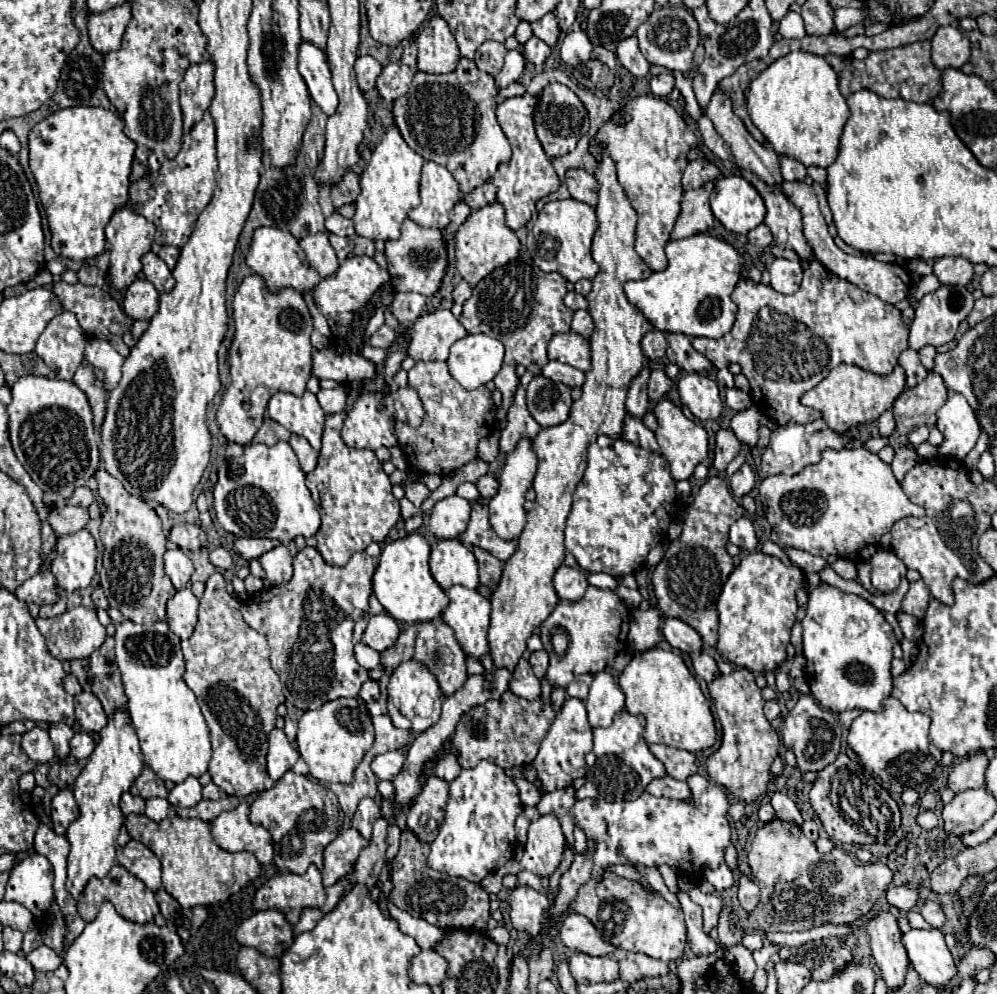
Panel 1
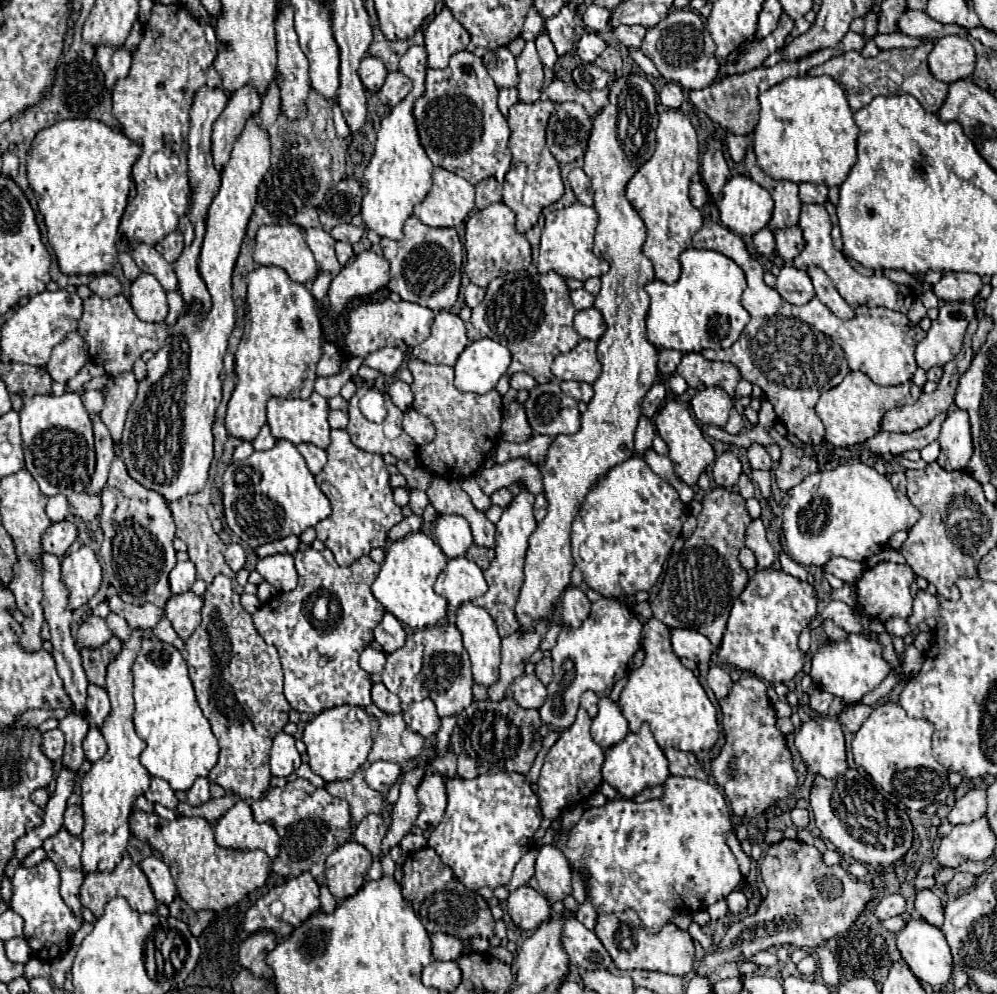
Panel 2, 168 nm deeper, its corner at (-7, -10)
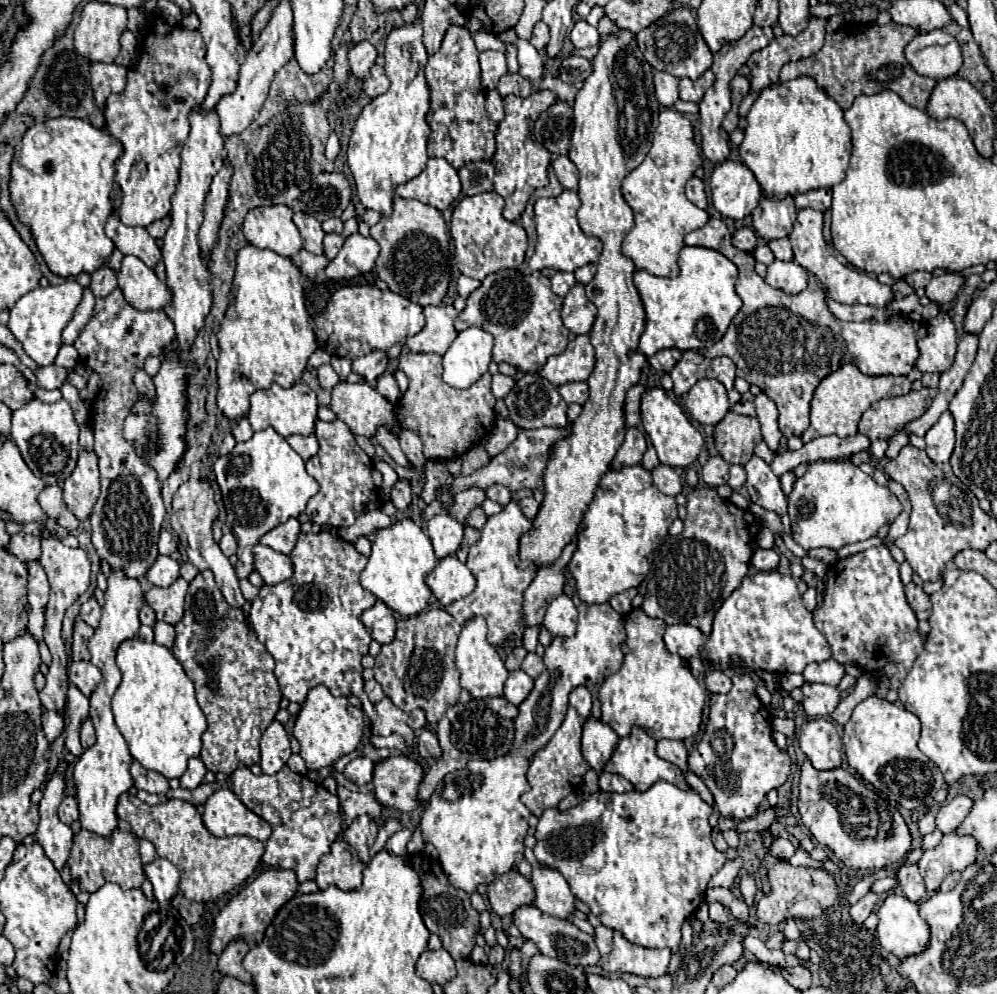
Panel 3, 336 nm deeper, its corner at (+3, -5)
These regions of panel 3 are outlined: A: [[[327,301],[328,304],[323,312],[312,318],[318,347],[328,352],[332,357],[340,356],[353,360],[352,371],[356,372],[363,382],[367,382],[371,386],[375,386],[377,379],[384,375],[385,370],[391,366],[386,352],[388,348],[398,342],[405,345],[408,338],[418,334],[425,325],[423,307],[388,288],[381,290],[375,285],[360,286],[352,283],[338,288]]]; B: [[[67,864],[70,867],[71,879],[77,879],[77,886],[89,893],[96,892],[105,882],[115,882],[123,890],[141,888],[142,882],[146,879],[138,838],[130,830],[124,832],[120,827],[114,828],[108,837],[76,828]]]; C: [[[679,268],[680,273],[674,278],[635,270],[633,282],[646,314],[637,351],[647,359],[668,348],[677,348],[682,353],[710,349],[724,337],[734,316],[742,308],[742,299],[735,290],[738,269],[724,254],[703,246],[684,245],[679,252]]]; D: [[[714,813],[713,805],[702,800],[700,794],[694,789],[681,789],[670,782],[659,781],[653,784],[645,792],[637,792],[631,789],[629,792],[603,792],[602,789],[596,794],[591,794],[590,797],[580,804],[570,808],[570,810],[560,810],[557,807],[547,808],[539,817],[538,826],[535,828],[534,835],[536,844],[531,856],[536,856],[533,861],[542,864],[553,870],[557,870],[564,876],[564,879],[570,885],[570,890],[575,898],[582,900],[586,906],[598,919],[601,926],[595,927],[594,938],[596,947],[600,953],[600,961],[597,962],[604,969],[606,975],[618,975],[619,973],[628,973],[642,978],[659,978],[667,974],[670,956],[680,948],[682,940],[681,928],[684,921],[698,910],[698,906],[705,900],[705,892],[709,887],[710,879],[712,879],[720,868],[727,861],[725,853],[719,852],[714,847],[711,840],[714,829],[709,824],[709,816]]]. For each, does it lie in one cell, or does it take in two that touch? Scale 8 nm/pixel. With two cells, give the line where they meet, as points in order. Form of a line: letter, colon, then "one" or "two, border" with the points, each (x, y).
A: two, border (385, 352), (376, 349), (352, 359)
B: one
C: one
D: two, border (601, 925), (617, 930), (629, 941), (643, 947), (667, 947), (672, 952)

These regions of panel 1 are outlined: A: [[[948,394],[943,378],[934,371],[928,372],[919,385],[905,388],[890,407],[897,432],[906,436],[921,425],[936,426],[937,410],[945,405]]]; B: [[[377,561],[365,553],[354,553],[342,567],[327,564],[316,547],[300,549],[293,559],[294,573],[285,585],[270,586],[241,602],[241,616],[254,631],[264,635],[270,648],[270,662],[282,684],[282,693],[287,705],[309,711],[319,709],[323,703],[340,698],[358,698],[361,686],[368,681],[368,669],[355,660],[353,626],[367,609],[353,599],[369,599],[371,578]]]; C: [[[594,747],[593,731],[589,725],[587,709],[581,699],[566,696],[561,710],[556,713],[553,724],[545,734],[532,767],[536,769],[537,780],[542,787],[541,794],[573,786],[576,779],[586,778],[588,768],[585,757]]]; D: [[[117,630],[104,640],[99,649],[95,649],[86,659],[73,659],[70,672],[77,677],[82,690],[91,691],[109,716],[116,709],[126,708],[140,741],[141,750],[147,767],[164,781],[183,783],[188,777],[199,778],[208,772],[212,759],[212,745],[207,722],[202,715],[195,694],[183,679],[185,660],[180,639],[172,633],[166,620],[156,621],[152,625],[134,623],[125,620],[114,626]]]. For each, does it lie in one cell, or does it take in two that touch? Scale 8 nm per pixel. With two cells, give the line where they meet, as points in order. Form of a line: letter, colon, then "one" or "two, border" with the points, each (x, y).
A: one
B: one
C: one
D: two, border (112, 633), (115, 662), (121, 675), (127, 708)

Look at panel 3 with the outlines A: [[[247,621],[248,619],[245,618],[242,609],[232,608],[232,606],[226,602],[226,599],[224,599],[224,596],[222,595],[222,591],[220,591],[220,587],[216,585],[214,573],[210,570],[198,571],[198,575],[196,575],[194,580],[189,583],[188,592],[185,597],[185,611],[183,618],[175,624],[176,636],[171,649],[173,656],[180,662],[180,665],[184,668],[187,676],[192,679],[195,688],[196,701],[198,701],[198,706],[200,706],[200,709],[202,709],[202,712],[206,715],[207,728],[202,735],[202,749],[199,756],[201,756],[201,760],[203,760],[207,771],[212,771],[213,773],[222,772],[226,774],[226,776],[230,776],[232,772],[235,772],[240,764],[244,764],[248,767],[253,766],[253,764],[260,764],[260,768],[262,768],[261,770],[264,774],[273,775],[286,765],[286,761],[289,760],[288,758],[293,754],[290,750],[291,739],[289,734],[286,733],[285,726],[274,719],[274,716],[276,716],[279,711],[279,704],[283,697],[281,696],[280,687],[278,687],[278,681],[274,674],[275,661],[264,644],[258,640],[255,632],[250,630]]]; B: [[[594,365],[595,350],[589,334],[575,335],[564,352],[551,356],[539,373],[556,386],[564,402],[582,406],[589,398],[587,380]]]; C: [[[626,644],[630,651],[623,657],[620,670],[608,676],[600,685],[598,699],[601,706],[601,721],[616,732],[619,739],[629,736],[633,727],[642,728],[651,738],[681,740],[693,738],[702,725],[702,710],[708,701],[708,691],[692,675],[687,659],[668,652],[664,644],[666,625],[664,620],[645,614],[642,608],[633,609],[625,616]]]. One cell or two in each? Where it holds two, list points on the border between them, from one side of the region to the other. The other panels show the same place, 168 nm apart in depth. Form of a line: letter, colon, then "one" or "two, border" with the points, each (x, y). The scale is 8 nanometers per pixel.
A: two, border (274, 719), (261, 732), (258, 742), (259, 763)
B: two, border (586, 381), (570, 381), (563, 383), (557, 388)
C: one

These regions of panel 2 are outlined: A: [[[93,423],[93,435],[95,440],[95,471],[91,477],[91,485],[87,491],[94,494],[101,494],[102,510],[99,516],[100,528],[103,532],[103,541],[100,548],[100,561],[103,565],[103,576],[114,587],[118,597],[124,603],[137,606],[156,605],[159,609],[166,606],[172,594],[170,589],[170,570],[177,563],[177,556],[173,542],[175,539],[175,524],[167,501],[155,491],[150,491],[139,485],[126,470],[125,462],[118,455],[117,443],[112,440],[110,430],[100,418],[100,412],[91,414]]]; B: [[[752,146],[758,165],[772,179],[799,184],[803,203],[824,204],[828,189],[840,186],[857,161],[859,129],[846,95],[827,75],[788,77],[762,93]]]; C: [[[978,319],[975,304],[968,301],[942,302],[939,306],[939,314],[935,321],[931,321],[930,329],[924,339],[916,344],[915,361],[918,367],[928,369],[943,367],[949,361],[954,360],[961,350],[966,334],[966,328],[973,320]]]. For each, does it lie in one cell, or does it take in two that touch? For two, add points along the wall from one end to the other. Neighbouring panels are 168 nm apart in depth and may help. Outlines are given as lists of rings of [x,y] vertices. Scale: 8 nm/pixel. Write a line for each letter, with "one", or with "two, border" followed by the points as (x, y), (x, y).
A: two, border (116, 445), (114, 448), (115, 455), (110, 463), (107, 479), (101, 488), (101, 493)
B: two, border (798, 183), (807, 181), (825, 184), (828, 187)
C: one

